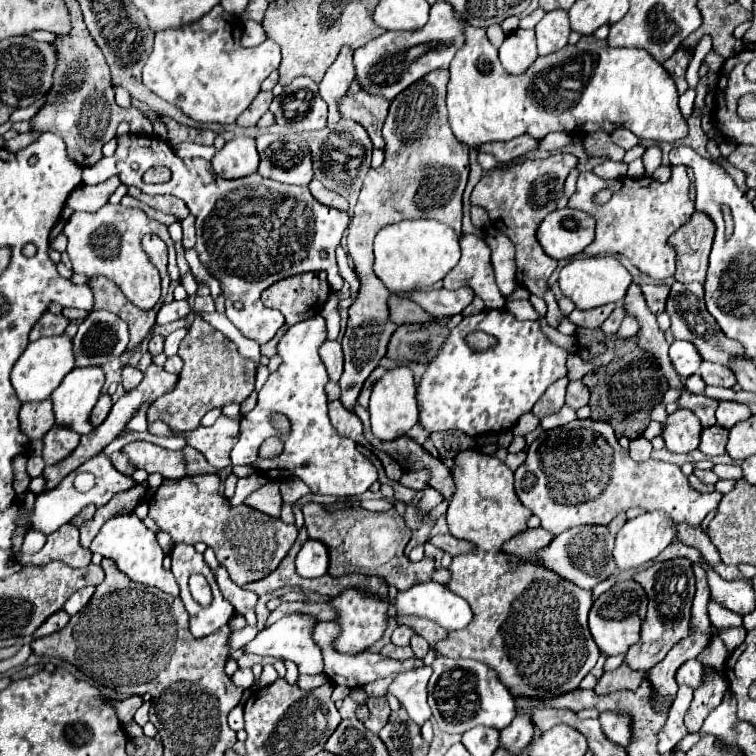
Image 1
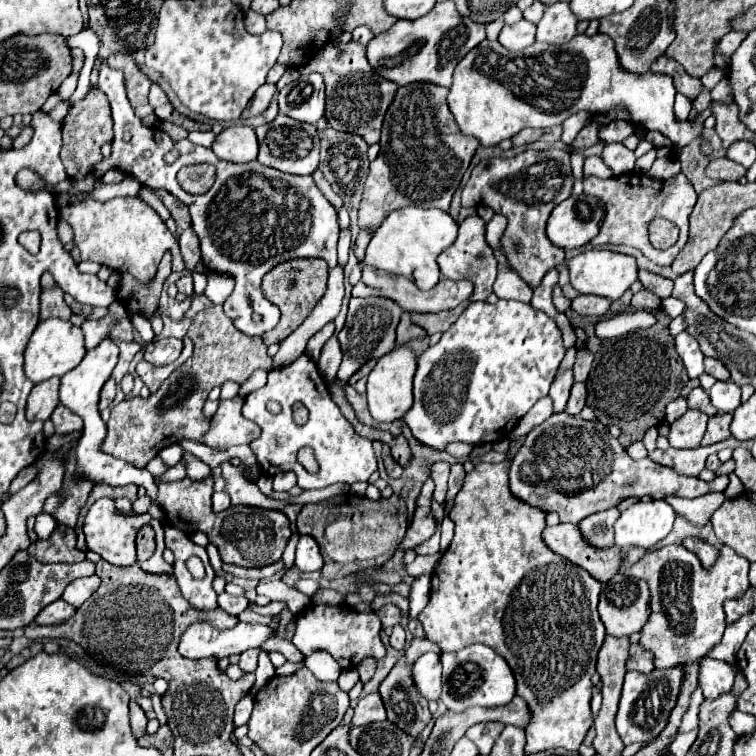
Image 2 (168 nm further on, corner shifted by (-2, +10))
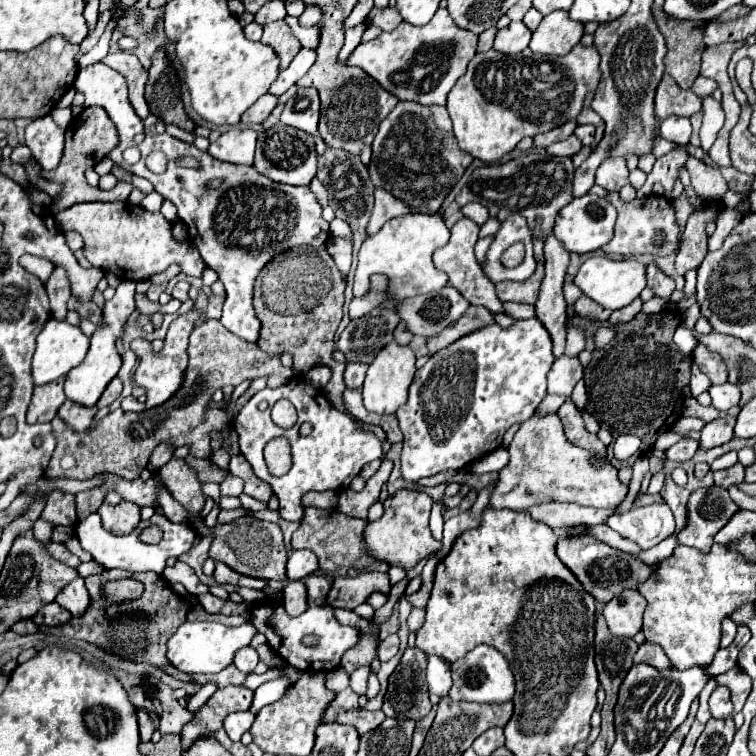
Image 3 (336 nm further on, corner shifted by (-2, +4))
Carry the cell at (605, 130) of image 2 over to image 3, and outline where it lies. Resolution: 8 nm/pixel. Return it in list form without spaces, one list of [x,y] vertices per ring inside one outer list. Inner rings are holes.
[[[578,126],[574,130],[574,134],[588,146],[594,146],[594,134],[596,134],[596,128],[594,126]]]

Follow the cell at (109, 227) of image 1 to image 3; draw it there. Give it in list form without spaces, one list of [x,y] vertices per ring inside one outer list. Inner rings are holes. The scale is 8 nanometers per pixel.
[[[86,202],[86,204],[76,204],[68,210],[62,210],[60,214],[56,214],[56,222],[60,228],[66,230],[74,230],[84,238],[84,258],[104,270],[104,272],[112,272],[116,274],[120,280],[148,280],[150,276],[154,276],[156,272],[164,272],[172,262],[176,262],[180,266],[180,270],[186,276],[200,276],[204,270],[204,262],[200,258],[200,252],[192,246],[192,242],[176,242],[170,230],[168,220],[160,214],[160,212],[148,212],[140,206],[134,206],[130,202]]]

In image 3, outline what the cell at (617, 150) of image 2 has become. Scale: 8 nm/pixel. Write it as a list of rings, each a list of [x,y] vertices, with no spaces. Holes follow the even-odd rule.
[[[606,158],[598,172],[596,172],[596,184],[604,190],[620,190],[628,184],[628,166],[624,158]]]

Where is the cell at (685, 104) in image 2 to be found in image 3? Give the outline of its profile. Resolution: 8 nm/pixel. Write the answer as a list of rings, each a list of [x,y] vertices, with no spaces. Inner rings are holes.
[[[668,116],[664,122],[660,122],[660,136],[676,142],[676,144],[688,144],[692,134],[690,120],[684,116]]]

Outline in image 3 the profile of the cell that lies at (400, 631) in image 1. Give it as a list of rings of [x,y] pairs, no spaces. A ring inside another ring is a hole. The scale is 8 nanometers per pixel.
[[[392,634],[392,636],[388,636],[386,640],[382,640],[380,646],[378,646],[378,656],[380,656],[380,660],[386,662],[386,660],[390,660],[392,656],[396,656],[398,646],[400,646],[398,634]]]

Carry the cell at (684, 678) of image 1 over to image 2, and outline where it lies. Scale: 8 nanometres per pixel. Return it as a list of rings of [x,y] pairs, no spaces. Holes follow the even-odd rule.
[[[702,660],[700,662],[700,688],[706,698],[720,698],[730,692],[734,684],[734,666],[720,660]]]

